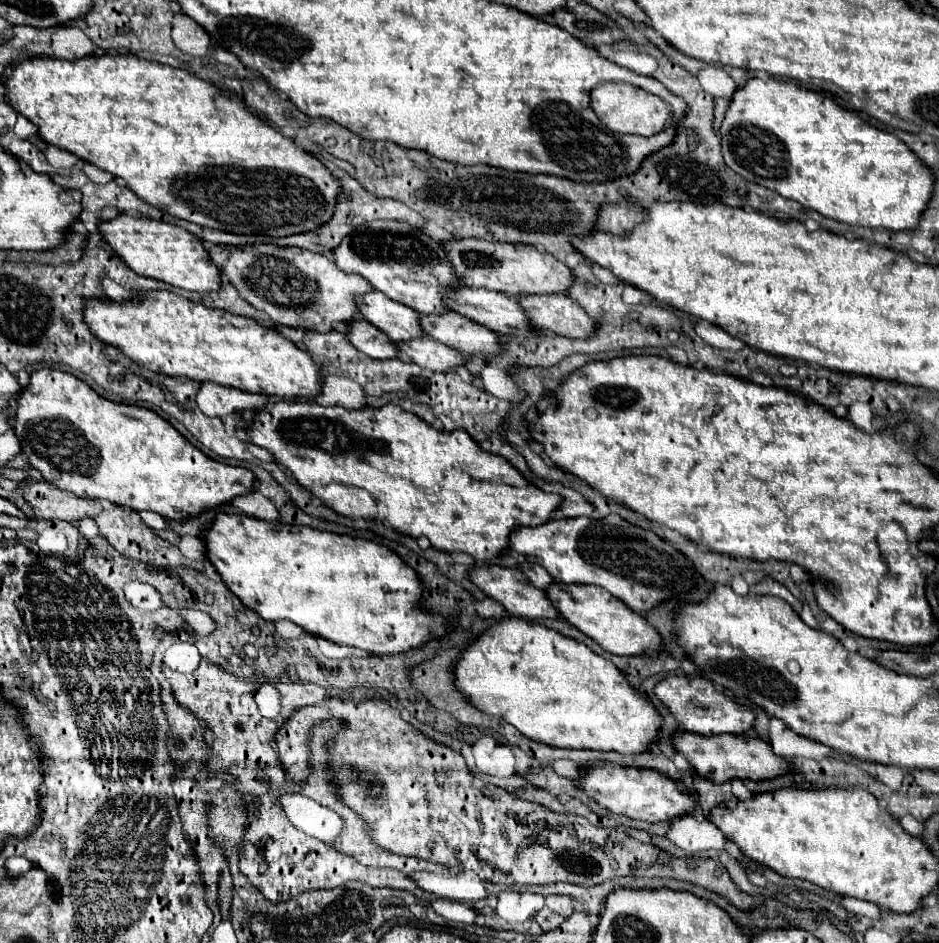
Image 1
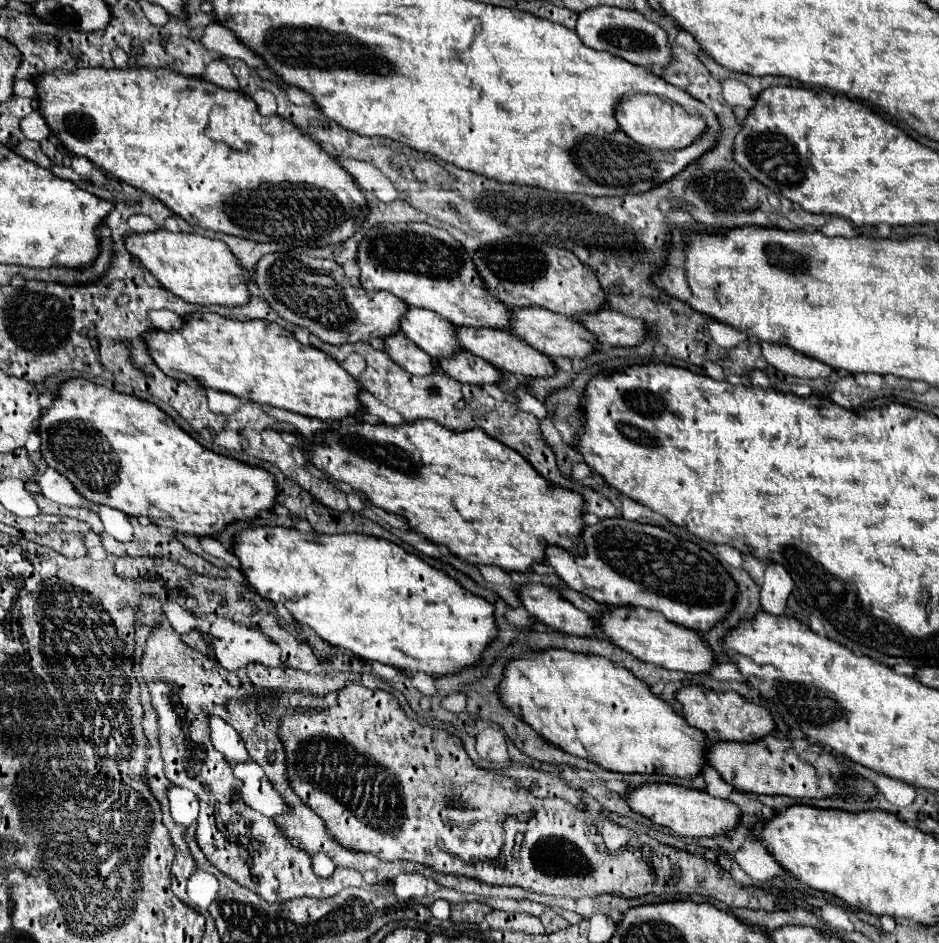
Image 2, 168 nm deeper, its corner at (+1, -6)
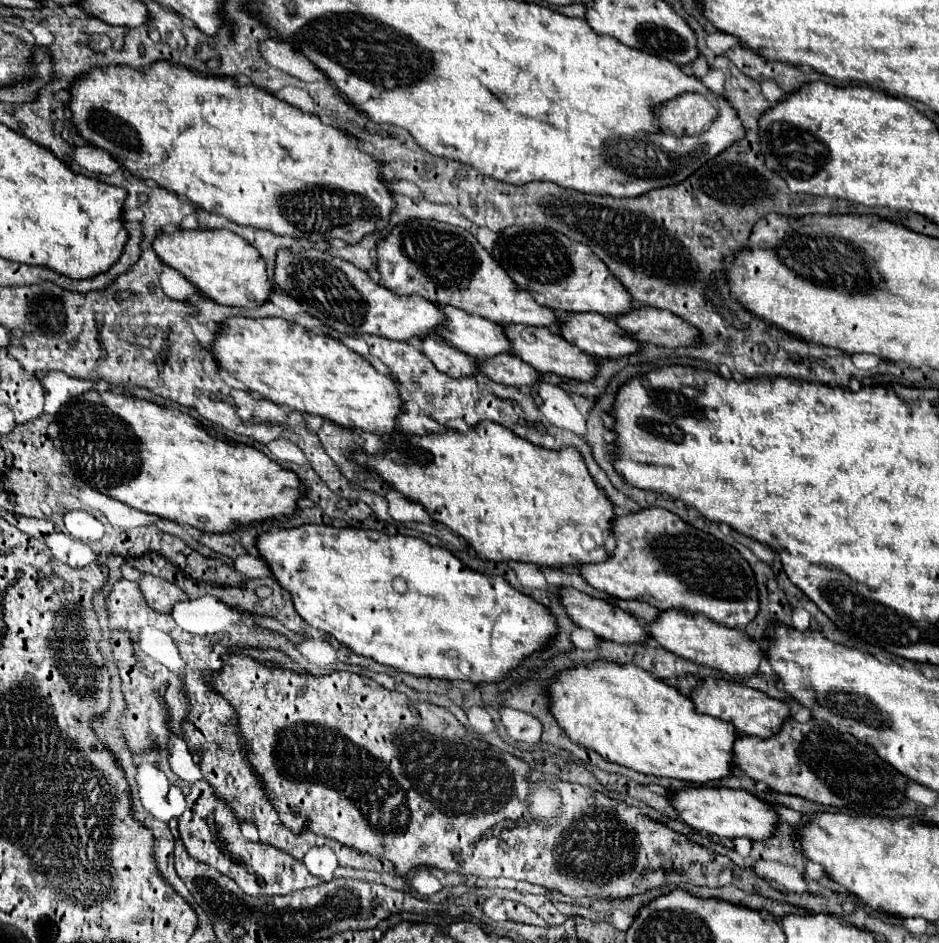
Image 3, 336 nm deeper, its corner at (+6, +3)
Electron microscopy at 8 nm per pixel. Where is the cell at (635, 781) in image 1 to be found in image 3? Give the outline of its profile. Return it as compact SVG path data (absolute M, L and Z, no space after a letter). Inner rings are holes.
M725 787L681 789L671 793L671 803L687 825L717 837L747 837L751 841L767 841L769 837L773 837L779 823L779 815L775 813L775 809L749 791L735 791Z

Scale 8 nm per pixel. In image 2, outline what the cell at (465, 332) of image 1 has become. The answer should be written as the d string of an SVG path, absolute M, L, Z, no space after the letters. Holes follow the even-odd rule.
M456 326L456 338L462 350L484 358L492 366L504 372L514 372L514 374L524 374L524 376L552 376L554 374L554 364L550 362L548 356L536 352L532 346L522 344L516 336L508 334L506 330L494 330L494 328L472 328L472 326Z

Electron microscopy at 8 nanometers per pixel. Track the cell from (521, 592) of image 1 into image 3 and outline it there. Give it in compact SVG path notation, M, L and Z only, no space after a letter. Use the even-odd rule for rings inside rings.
M561 589L561 601L569 613L569 617L583 629L591 629L595 635L607 639L607 641L615 641L615 643L645 643L651 639L649 631L645 629L645 625L633 617L631 613L603 601L603 599L595 599L589 597L587 593L581 593L577 589Z

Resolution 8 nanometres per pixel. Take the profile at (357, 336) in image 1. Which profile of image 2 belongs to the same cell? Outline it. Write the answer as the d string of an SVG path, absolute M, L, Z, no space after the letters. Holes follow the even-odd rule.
M392 334L388 338L382 338L384 342L384 352L404 370L408 370L414 376L426 376L430 374L436 364L432 364L434 358L424 356L424 352L420 352L420 348L416 348L404 334Z

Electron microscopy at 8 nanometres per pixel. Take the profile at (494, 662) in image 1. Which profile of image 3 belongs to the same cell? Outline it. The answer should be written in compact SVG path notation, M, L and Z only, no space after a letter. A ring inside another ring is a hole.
M591 663L563 671L549 687L551 713L567 735L611 763L689 783L725 779L733 771L735 727L695 711L693 701L641 667Z

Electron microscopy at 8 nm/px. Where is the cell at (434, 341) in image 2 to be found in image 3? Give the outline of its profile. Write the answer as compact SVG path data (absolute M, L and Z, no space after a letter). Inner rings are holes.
M453 307L441 309L447 315L445 325L449 335L445 329L439 329L437 333L443 335L459 351L477 359L489 359L501 353L511 353L511 343L507 341L505 329L501 325Z

